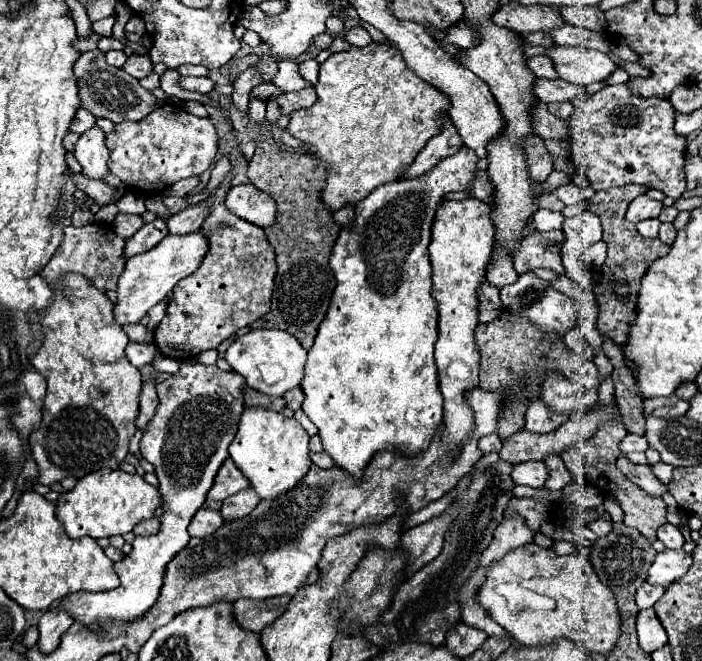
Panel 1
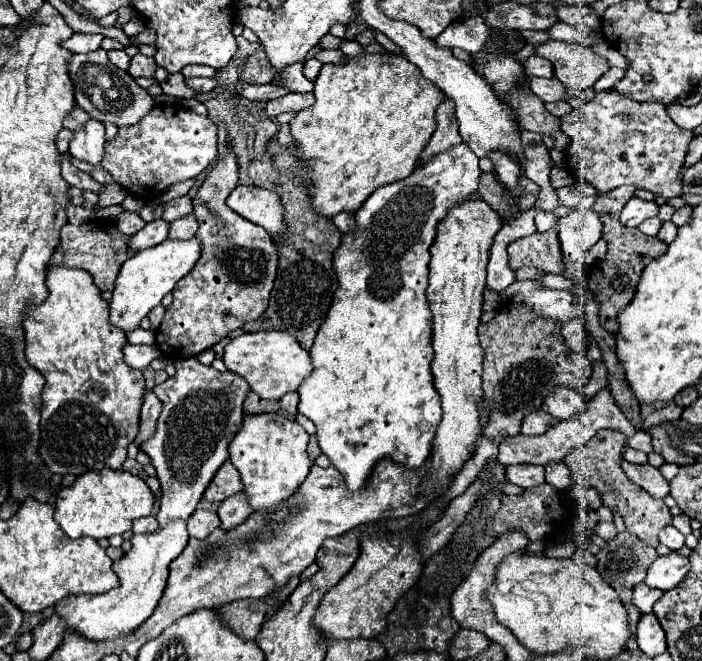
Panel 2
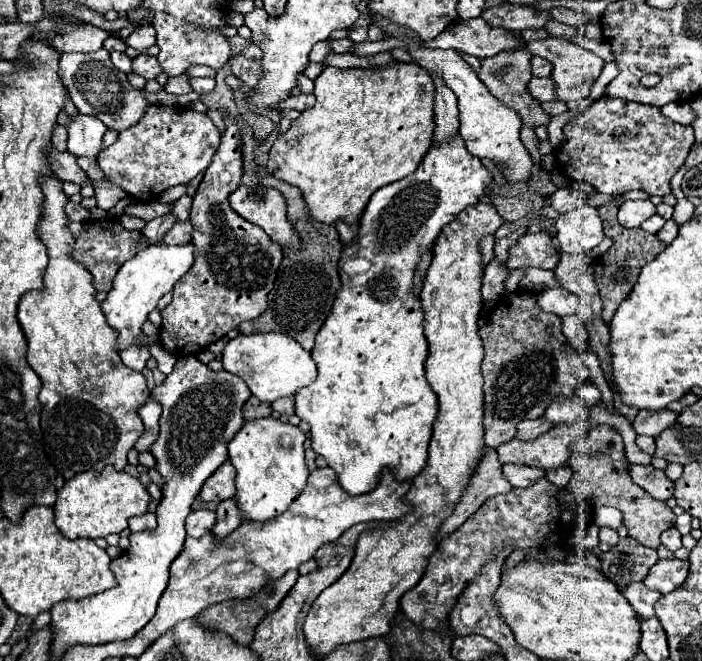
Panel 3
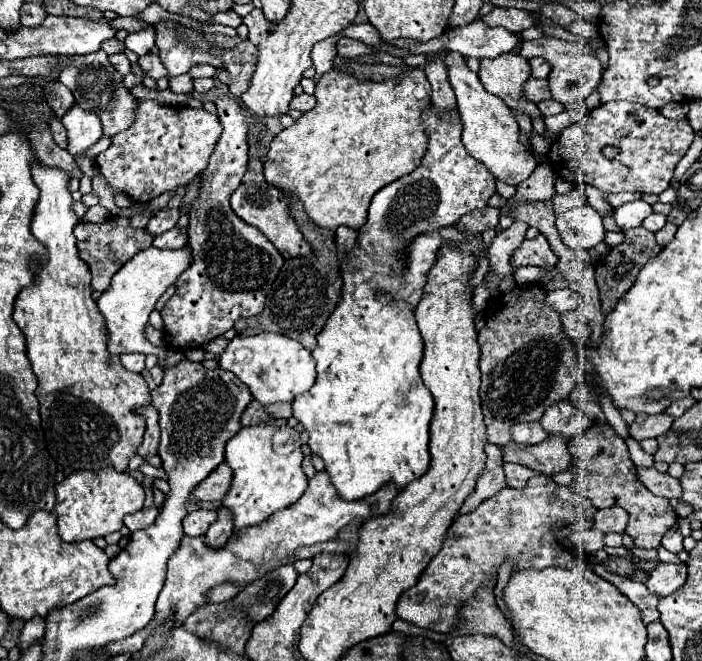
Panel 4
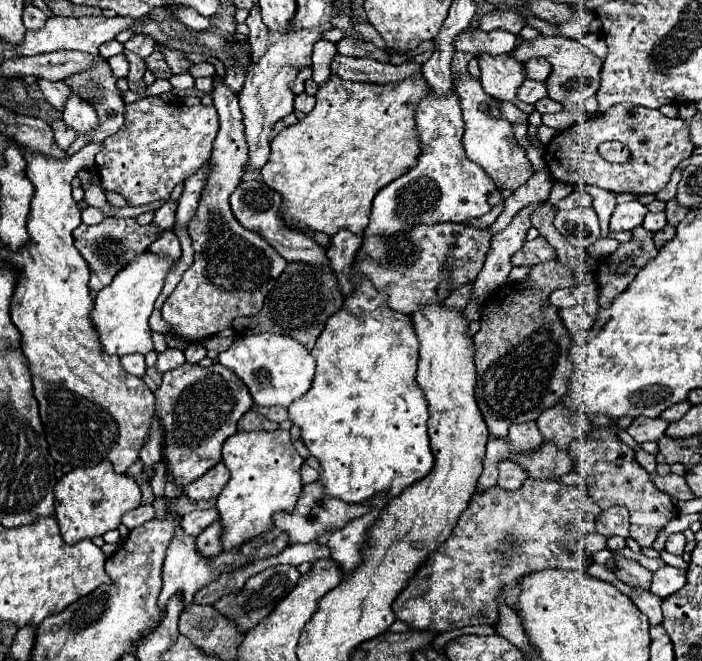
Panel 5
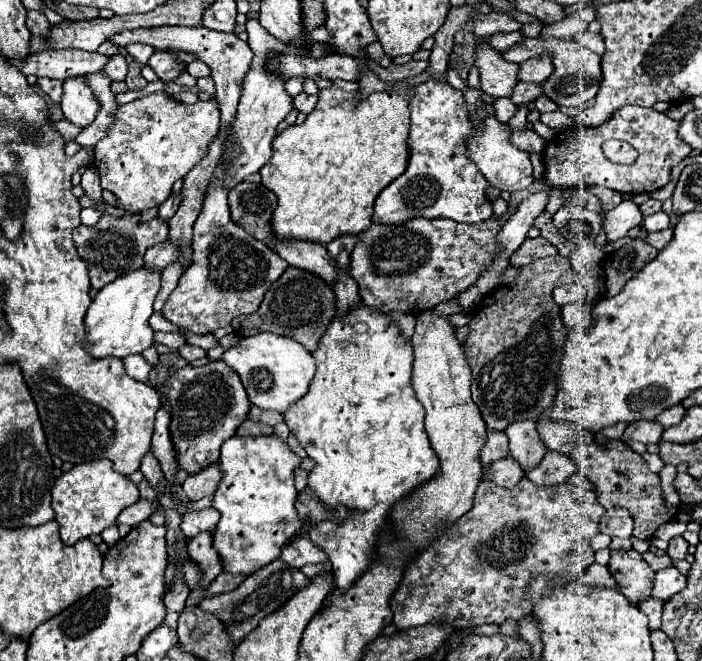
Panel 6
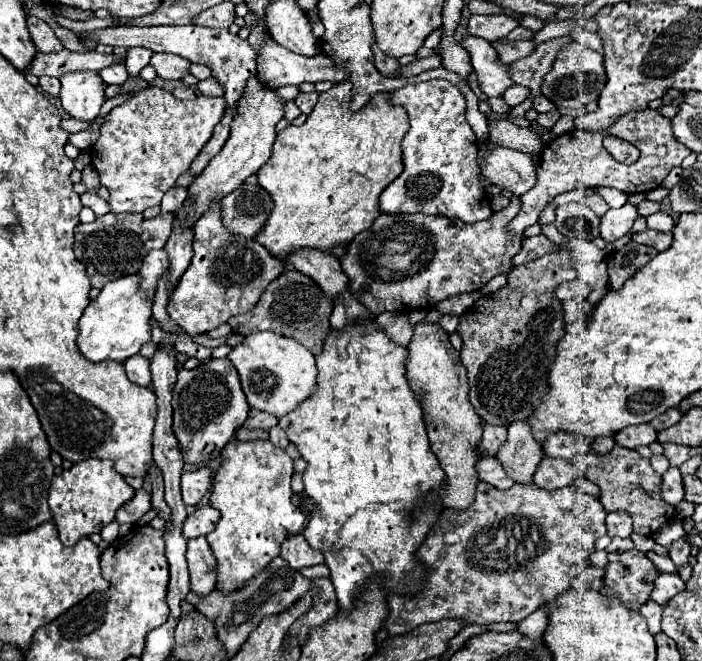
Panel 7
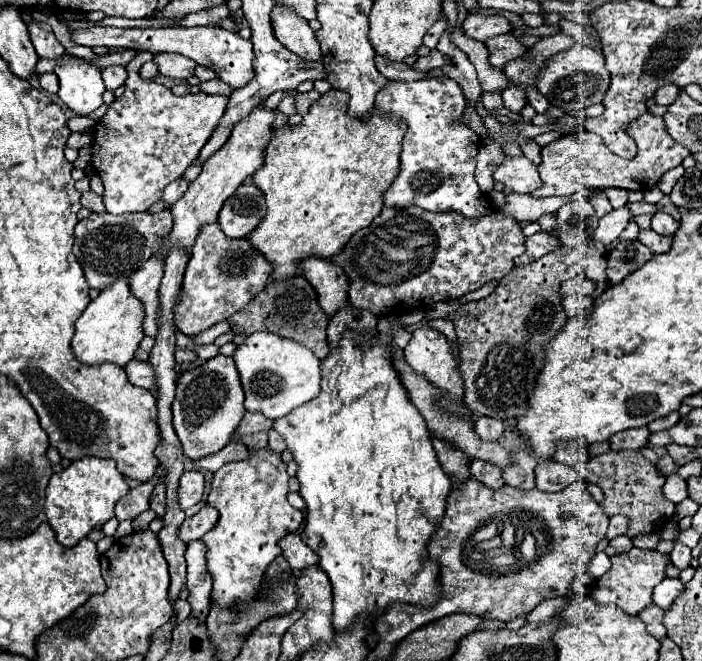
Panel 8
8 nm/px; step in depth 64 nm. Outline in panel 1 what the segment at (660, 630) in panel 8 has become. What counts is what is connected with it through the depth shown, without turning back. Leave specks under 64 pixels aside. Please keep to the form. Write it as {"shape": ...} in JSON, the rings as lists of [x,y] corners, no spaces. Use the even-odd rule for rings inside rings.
{"shape":[[[644,582],[640,588],[638,588],[638,592],[636,592],[636,604],[638,604],[638,608],[652,608],[660,598],[662,598],[662,594],[664,594],[664,588],[662,586],[654,586],[654,584],[648,584],[648,582]]]}

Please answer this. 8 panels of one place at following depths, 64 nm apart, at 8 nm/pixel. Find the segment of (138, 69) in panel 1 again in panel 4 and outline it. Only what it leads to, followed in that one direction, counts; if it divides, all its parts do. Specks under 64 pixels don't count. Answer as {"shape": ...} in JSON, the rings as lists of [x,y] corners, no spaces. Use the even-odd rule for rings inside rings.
{"shape":[[[144,54],[144,56],[140,56],[140,58],[138,58],[138,66],[142,68],[144,76],[150,76],[150,78],[154,78],[154,80],[166,76],[164,66],[160,64],[160,58],[158,58],[156,54]]]}

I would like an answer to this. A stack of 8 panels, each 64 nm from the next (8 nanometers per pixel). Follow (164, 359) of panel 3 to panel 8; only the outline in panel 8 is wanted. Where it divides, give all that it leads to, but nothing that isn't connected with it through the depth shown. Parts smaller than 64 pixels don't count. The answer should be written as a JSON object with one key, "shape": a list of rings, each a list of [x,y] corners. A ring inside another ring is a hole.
{"shape":[[[126,278],[116,280],[108,288],[100,290],[98,298],[94,298],[82,316],[76,322],[76,334],[72,340],[72,350],[76,358],[84,364],[104,364],[112,362],[118,366],[126,366],[128,360],[134,358],[138,344],[144,338],[144,306],[130,292],[130,282]]]}

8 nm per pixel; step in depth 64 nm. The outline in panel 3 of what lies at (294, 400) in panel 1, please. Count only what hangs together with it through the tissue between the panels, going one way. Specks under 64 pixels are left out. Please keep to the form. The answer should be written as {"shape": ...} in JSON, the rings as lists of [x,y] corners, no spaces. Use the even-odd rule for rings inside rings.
{"shape":[[[286,396],[286,398],[272,402],[272,410],[280,416],[292,416],[294,414],[294,396]]]}

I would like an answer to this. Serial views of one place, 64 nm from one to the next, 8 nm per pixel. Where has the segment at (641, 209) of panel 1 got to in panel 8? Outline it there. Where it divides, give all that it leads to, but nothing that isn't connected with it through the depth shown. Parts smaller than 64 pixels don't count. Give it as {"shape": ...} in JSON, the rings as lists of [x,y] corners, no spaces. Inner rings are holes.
{"shape":[[[628,206],[608,212],[604,218],[600,218],[600,226],[598,226],[596,234],[592,236],[592,240],[602,242],[604,246],[612,244],[622,234],[622,230],[628,226],[630,218],[632,218],[632,212],[628,210]]]}

